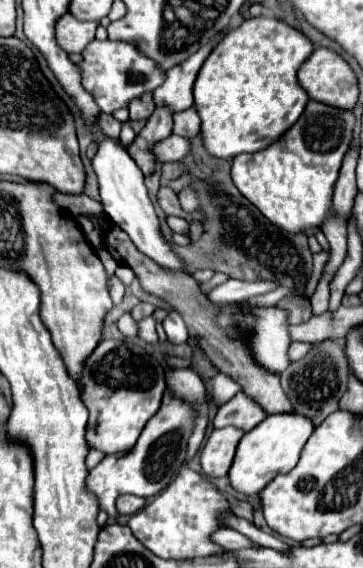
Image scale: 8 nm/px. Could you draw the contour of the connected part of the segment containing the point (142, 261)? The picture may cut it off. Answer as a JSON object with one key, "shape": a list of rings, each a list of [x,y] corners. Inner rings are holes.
{"shape":[[[107,223],[101,229],[101,233],[105,237],[105,249],[111,253],[111,257],[119,265],[125,265],[135,273],[135,277],[141,283],[141,289],[151,293],[151,295],[157,295],[159,299],[163,299],[171,309],[175,309],[183,317],[183,321],[185,321],[185,325],[189,329],[189,337],[197,341],[197,347],[209,357],[209,361],[217,367],[219,373],[225,373],[231,379],[235,379],[241,385],[241,391],[247,393],[249,397],[253,397],[269,415],[293,413],[291,403],[287,401],[287,395],[283,393],[283,389],[279,385],[279,377],[267,373],[261,367],[257,367],[251,361],[247,349],[239,341],[229,339],[227,333],[223,333],[219,327],[215,327],[215,321],[211,321],[215,317],[215,307],[207,303],[207,297],[197,289],[197,281],[195,279],[187,277],[185,273],[169,273],[167,269],[163,269],[157,263],[153,263],[149,257],[141,255],[135,249],[135,245],[131,243],[131,239],[127,237],[127,233],[123,229],[119,229],[119,225],[115,225],[115,223]]]}

